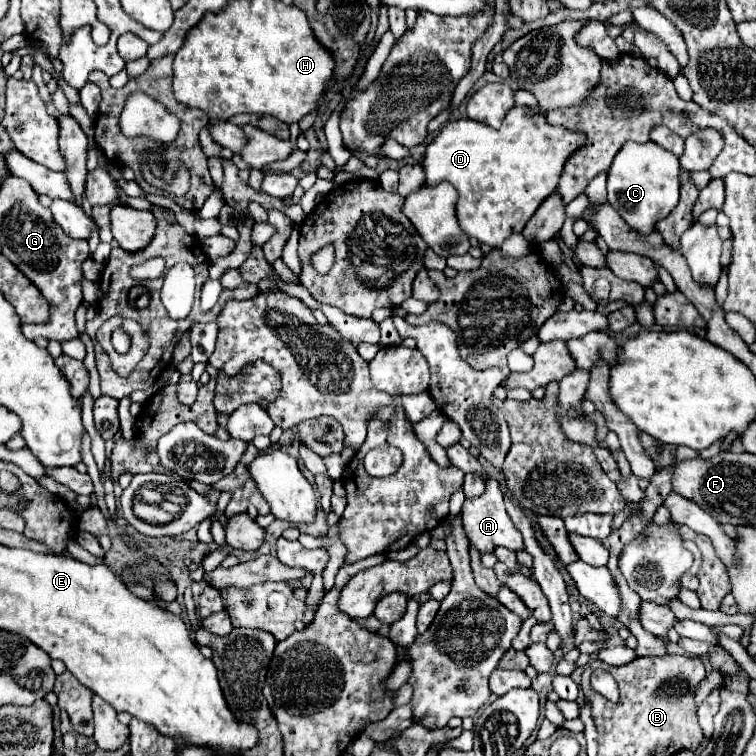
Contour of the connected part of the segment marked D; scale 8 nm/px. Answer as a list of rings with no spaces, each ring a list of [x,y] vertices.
[[[515,107],[511,113],[505,115],[503,125],[499,131],[479,125],[471,119],[459,119],[449,125],[445,125],[437,137],[427,145],[427,151],[423,155],[423,169],[427,173],[427,185],[439,185],[441,181],[451,183],[459,191],[457,201],[457,219],[461,229],[475,237],[479,243],[499,247],[503,239],[507,239],[513,233],[521,233],[531,215],[537,211],[537,207],[557,191],[559,177],[563,173],[563,167],[567,159],[585,145],[587,137],[581,131],[569,131],[559,125],[549,125],[543,111]]]

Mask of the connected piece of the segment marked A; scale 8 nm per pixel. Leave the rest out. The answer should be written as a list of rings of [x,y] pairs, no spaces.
[[[487,479],[487,487],[483,497],[475,497],[475,499],[465,499],[463,505],[463,527],[465,533],[471,541],[471,545],[475,545],[481,553],[491,553],[495,547],[507,547],[511,551],[521,551],[523,547],[523,537],[521,533],[515,529],[511,517],[505,511],[505,503],[503,503],[503,493],[499,489],[499,483],[495,479]]]

